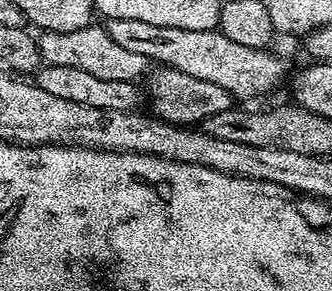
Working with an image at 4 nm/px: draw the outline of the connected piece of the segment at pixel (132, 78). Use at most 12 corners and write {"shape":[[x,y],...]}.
{"shape":[[100,24],[43,30],[45,65],[137,83],[150,59],[127,52]]}

